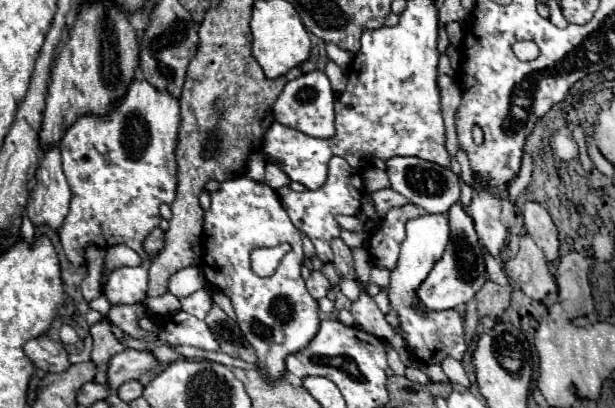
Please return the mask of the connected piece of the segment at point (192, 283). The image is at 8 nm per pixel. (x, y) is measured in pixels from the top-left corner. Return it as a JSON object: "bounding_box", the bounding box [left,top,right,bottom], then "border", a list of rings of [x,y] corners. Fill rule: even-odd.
{"bounding_box":[168,268,206,298],"border":[[[184,268],[180,272],[176,272],[172,278],[170,278],[170,284],[168,284],[168,290],[178,296],[178,298],[184,298],[184,296],[190,296],[192,292],[200,290],[206,286],[206,280],[204,280],[204,274],[200,268]]]}

